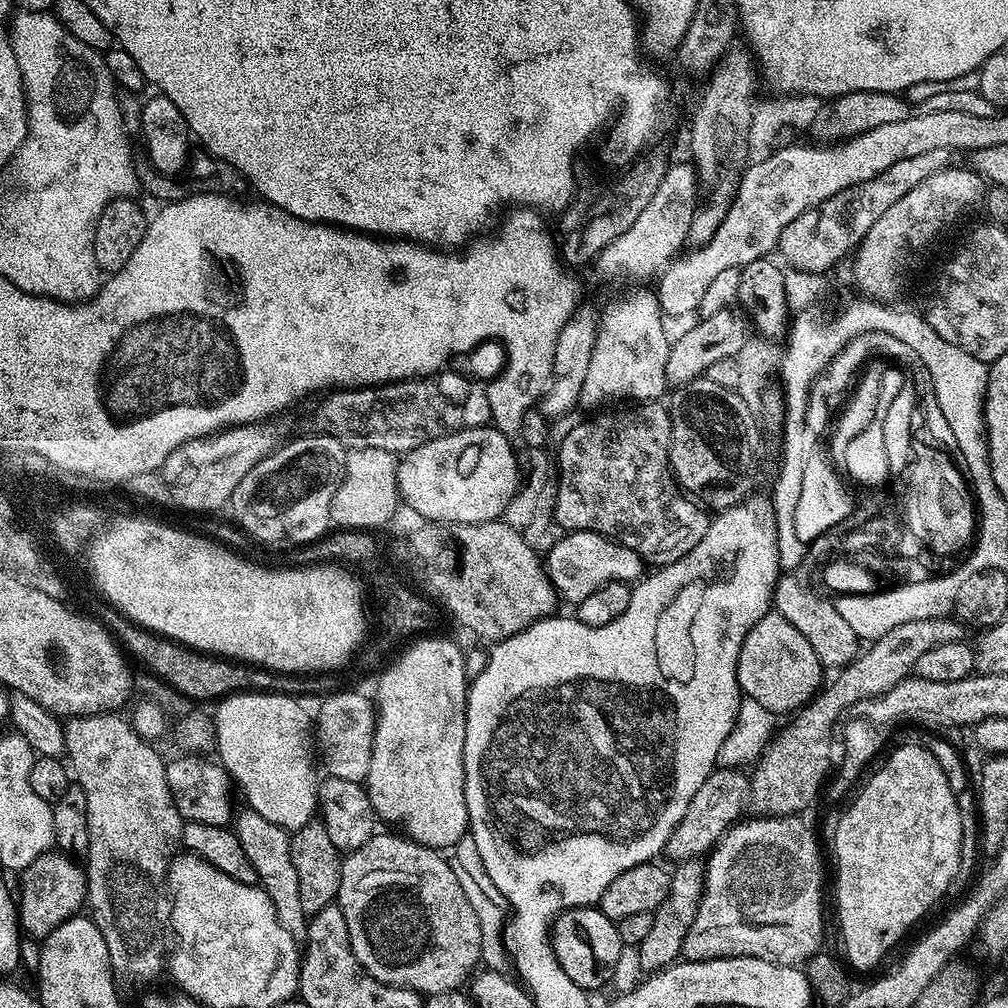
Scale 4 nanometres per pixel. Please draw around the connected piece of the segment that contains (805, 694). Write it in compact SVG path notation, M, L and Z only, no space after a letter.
M775 610L765 614L750 630L750 634L746 634L738 654L736 677L741 693L773 714L792 714L803 708L819 693L824 675L826 669L818 654L814 654L814 646L810 646L810 642L806 642L806 638Z

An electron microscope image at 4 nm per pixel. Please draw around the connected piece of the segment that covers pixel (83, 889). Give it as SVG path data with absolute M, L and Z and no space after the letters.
M59 850L44 852L30 866L19 873L20 900L18 896L18 908L20 904L20 917L18 923L29 937L36 941L43 941L62 922L71 920L85 907L88 899L88 878L83 867L75 864L71 855Z

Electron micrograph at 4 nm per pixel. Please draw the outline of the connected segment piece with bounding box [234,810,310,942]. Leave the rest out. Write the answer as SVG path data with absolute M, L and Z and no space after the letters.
M251 810L237 811L234 816L234 831L246 858L250 858L250 866L254 866L259 887L274 902L274 910L278 914L278 922L282 922L282 930L290 934L298 942L308 939L309 916L302 910L300 891L298 891L298 870L294 870L294 861L290 858L290 832L275 825L267 818L262 818Z

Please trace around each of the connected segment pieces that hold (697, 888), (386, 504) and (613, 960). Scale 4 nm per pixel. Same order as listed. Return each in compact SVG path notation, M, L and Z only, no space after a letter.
M699 859L677 863L670 872L670 890L666 894L666 902L658 906L654 913L654 927L650 934L642 938L640 943L640 966L645 973L655 974L661 968L669 968L681 959L686 942L686 934L690 926L694 926L694 918L698 914L698 906L704 893L705 865Z
M347 449L344 457L344 477L334 494L334 502L330 502L330 518L332 524L340 530L377 530L392 520L396 507L401 507L400 491L396 485L396 465L398 456L386 450Z
M596 906L570 908L557 916L555 924L550 929L550 943L562 970L566 970L566 978L570 978L570 982L574 982L585 990L593 990L592 988L600 988L611 981L612 972L616 968L622 947L616 925L617 921L606 918L606 914L602 914L599 907Z

